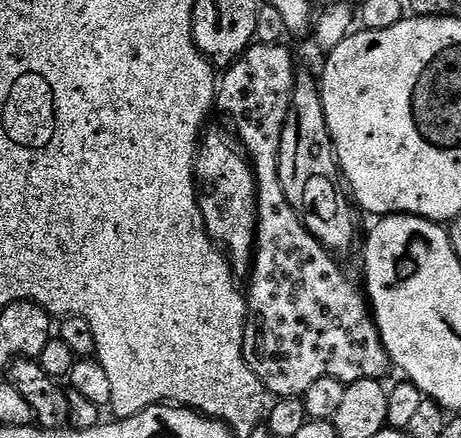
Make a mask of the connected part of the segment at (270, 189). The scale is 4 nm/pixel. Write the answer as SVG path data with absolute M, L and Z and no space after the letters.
M259 42L253 43L248 51L235 61L227 69L228 72L223 73L222 79L218 84L216 94L216 108L219 111L224 111L228 115L230 123L236 127L236 132L240 135L240 140L244 143L243 151L246 153L248 160L251 163L252 170L256 176L257 188L257 228L256 228L256 243L255 252L253 254L252 270L250 279L246 284L246 303L248 305L248 323L244 326L244 357L250 366L250 370L254 370L258 374L258 378L264 383L264 387L269 393L276 398L300 398L303 397L306 390L310 390L310 386L314 386L314 382L318 382L318 378L334 378L341 380L346 386L354 382L362 382L363 380L379 380L385 379L384 375L388 371L393 371L394 365L386 346L380 337L380 331L376 325L375 319L370 311L370 305L361 281L356 280L352 276L348 276L348 272L339 264L337 257L328 249L323 248L319 242L304 228L300 217L297 216L294 206L290 206L290 202L286 198L286 194L282 190L282 182L278 174L278 162L280 161L280 139L282 138L282 126L286 122L287 112L291 108L292 91L295 88L295 78L297 69L292 68L292 56L287 52L287 47L284 44L262 44Z

